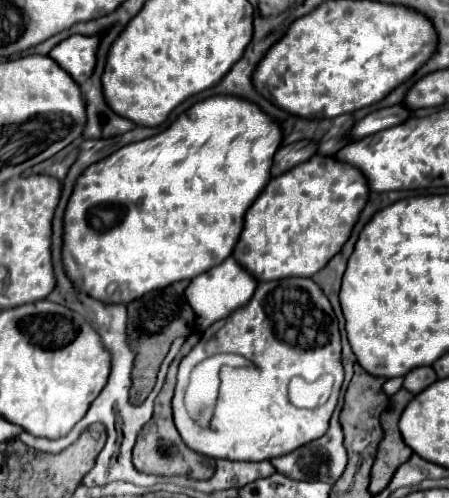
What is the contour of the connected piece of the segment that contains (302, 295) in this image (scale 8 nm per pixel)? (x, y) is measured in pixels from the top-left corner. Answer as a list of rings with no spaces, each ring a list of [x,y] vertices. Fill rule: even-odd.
[[[286,277],[278,281],[258,283],[252,301],[244,309],[236,309],[228,317],[210,325],[198,345],[182,359],[178,369],[176,393],[172,399],[174,423],[184,439],[184,443],[208,457],[214,459],[232,459],[232,461],[266,461],[322,437],[328,429],[328,421],[336,409],[340,387],[344,381],[342,369],[342,347],[338,319],[332,311],[330,301],[326,299],[320,285],[310,277]],[[216,353],[236,353],[246,357],[258,369],[256,375],[256,397],[252,399],[218,399],[214,405],[214,417],[210,419],[210,429],[202,429],[184,407],[184,391],[190,381],[190,371],[204,359]],[[294,375],[302,375],[310,381],[320,375],[334,375],[334,389],[330,399],[314,409],[298,409],[288,399],[288,383]]]

